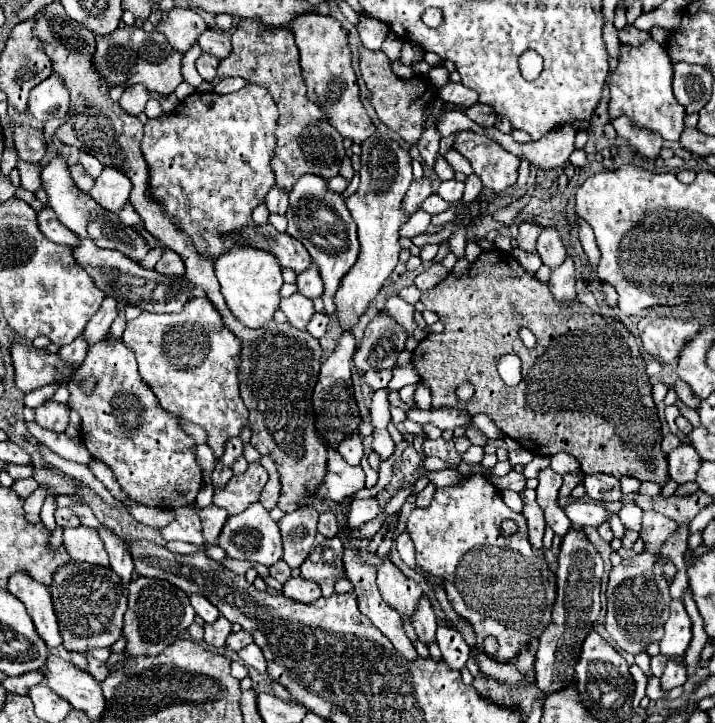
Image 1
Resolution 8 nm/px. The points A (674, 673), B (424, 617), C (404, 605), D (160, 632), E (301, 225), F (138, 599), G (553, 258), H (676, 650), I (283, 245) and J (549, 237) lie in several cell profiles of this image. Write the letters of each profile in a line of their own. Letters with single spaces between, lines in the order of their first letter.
A
B
C
D F
E
G J
H
I

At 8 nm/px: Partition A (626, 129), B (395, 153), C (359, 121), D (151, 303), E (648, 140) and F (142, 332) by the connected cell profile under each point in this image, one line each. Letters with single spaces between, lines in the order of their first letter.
A E
B
C
D
F

